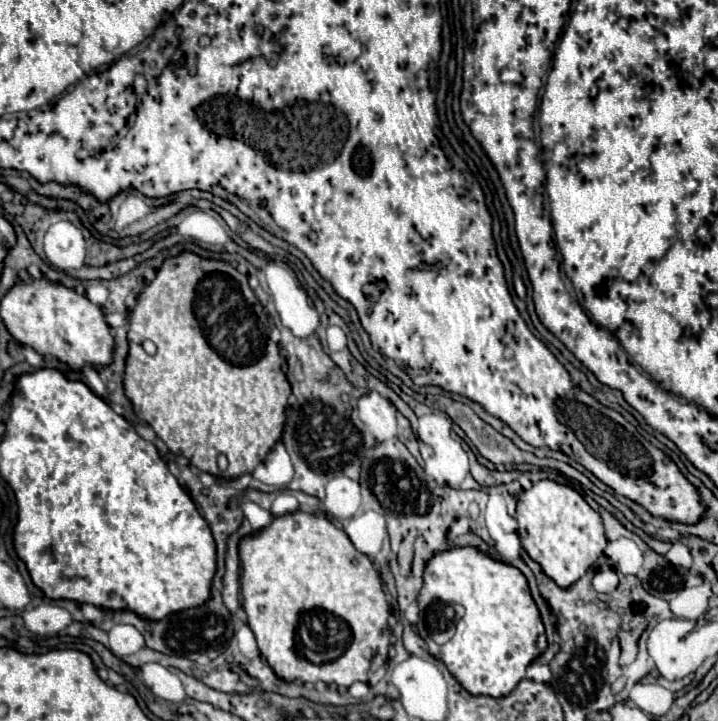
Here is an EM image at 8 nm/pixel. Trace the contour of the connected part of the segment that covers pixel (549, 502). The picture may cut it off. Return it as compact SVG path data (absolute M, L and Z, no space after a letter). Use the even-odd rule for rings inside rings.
M541 480L531 490L523 490L517 502L517 534L525 552L561 588L575 584L603 554L607 538L601 516L569 486Z

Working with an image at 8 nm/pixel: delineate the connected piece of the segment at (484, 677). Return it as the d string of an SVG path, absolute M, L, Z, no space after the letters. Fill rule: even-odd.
M467 546L433 556L425 566L423 580L425 584L419 592L419 608L423 620L443 620L445 610L455 610L457 614L457 606L463 608L463 614L459 618L455 616L453 620L455 624L453 636L441 646L435 646L431 642L431 650L437 652L435 656L445 662L449 672L459 680L459 684L469 694L491 698L509 696L509 692L513 692L513 688L517 688L517 684L525 678L527 666L547 650L545 628L539 610L531 598L525 576L515 566L495 562L487 554L481 554L479 550Z

